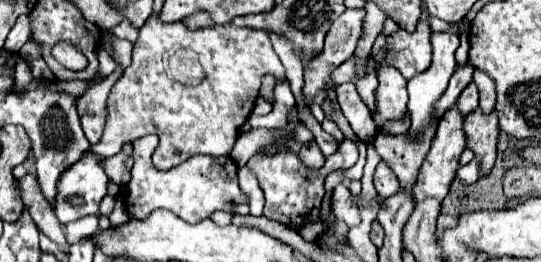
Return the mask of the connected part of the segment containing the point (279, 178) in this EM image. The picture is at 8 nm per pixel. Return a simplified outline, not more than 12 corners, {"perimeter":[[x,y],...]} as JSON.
{"perimeter":[[342,143],[320,171],[298,153],[254,155],[248,169],[264,191],[264,215],[296,233],[320,221],[324,179],[350,169]]}

